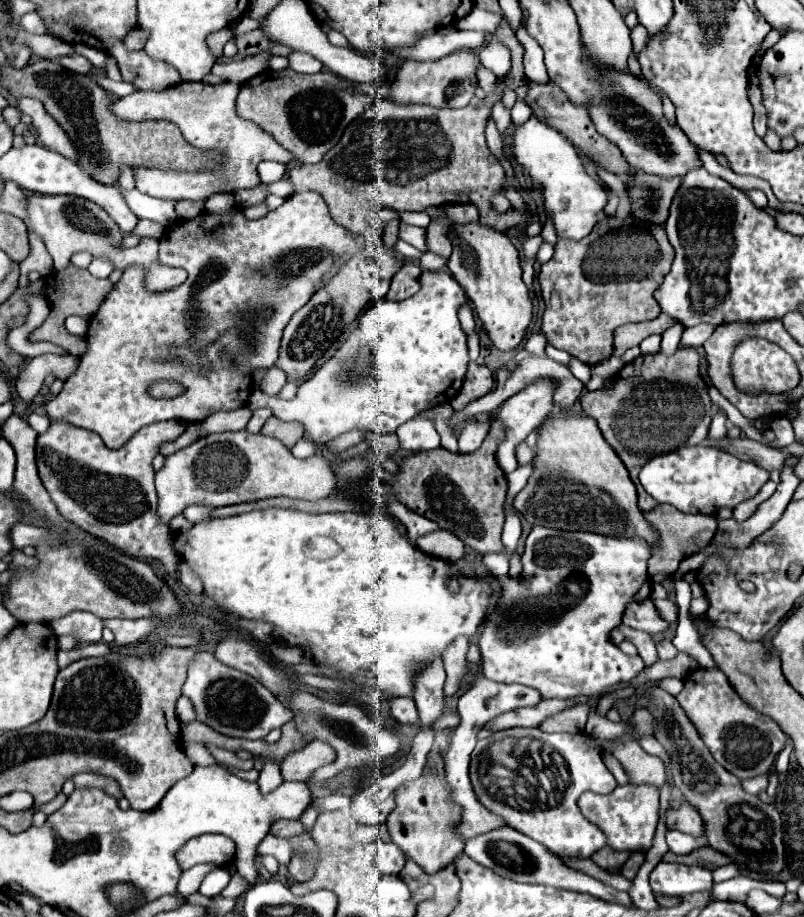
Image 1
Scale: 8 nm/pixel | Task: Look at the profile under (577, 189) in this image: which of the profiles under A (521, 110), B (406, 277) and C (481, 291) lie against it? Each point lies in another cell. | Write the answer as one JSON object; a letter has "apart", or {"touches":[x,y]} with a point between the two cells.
{"A":{"touches":[523,123]},"B":"apart","C":"apart"}

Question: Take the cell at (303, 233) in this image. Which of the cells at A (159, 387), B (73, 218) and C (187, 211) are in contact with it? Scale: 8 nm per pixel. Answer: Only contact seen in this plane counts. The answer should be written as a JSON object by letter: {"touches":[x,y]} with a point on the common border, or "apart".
{"A":{"touches":[167,379]},"B":{"touches":[161,265]},"C":{"touches":[191,218]}}

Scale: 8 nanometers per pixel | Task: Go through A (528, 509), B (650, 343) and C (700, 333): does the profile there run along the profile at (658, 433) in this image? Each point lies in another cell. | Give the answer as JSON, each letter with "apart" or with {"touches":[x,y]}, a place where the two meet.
{"A":{"touches":[617,455]},"B":{"touches":[650,353]},"C":{"touches":[688,347]}}

